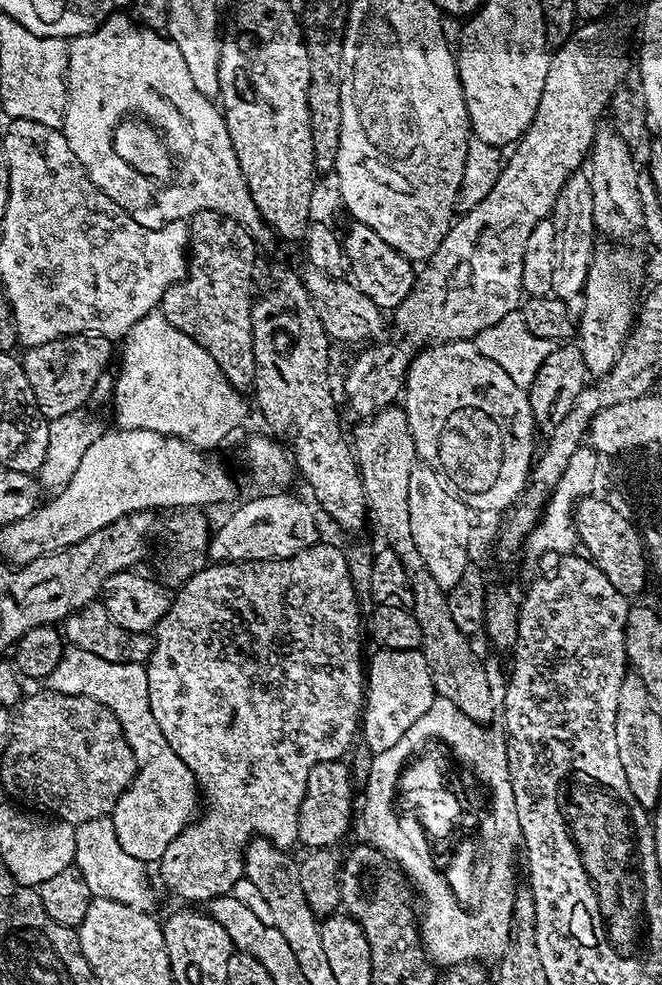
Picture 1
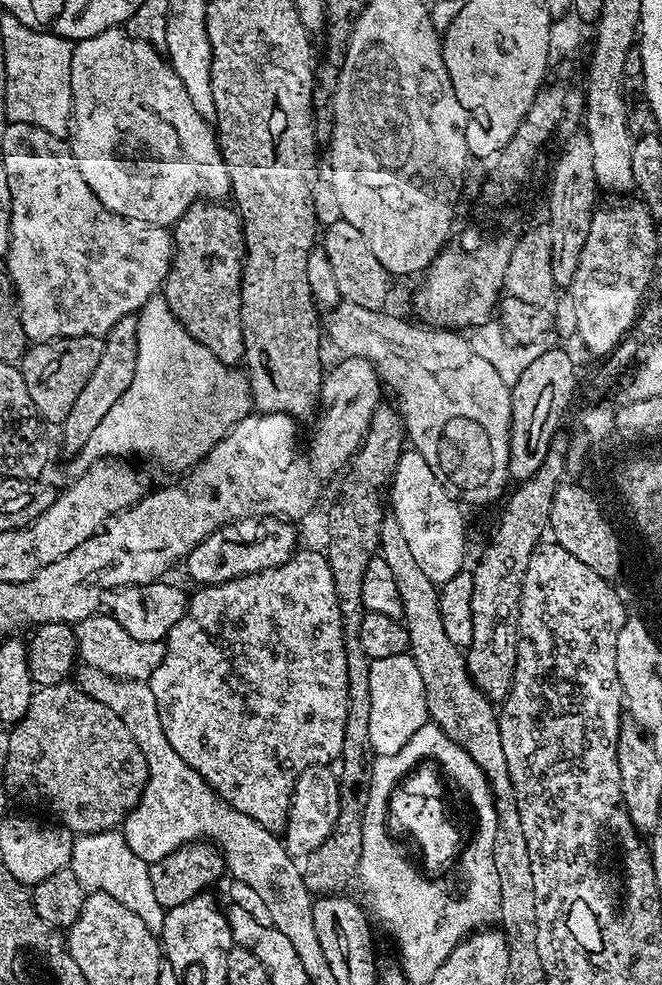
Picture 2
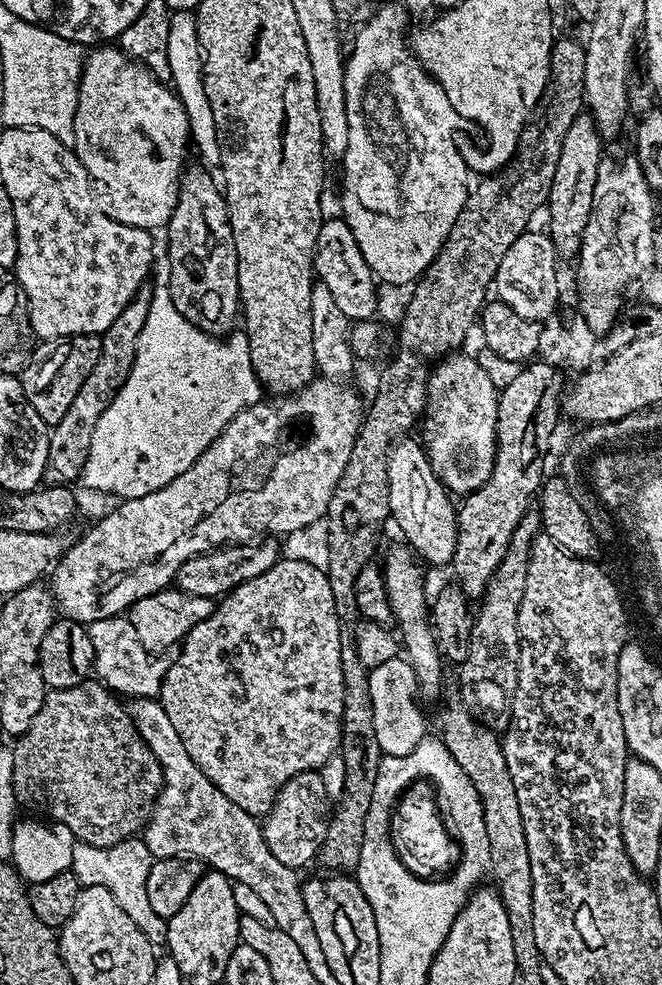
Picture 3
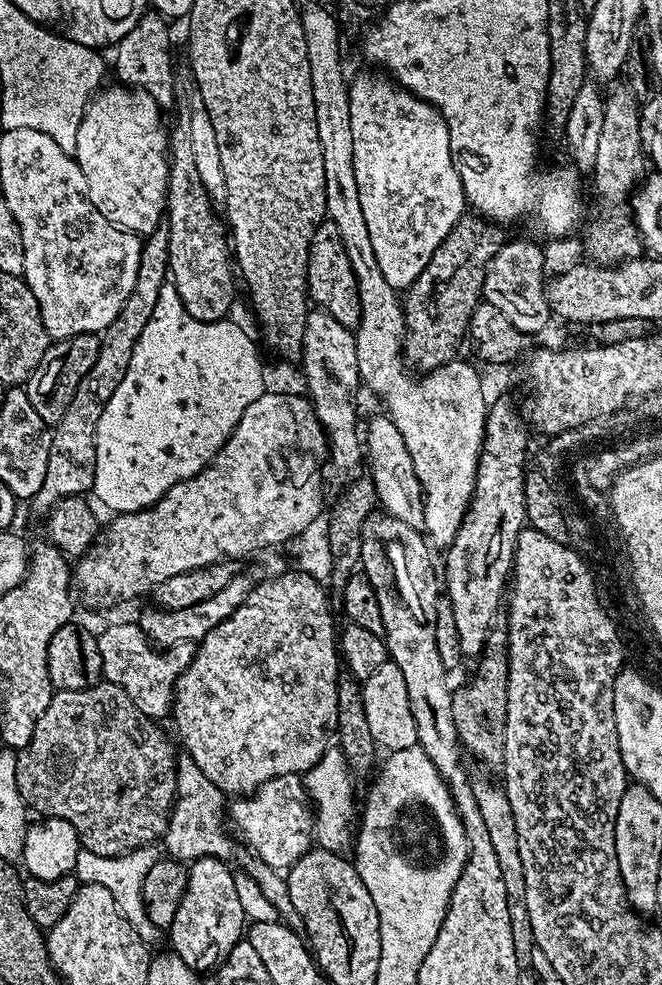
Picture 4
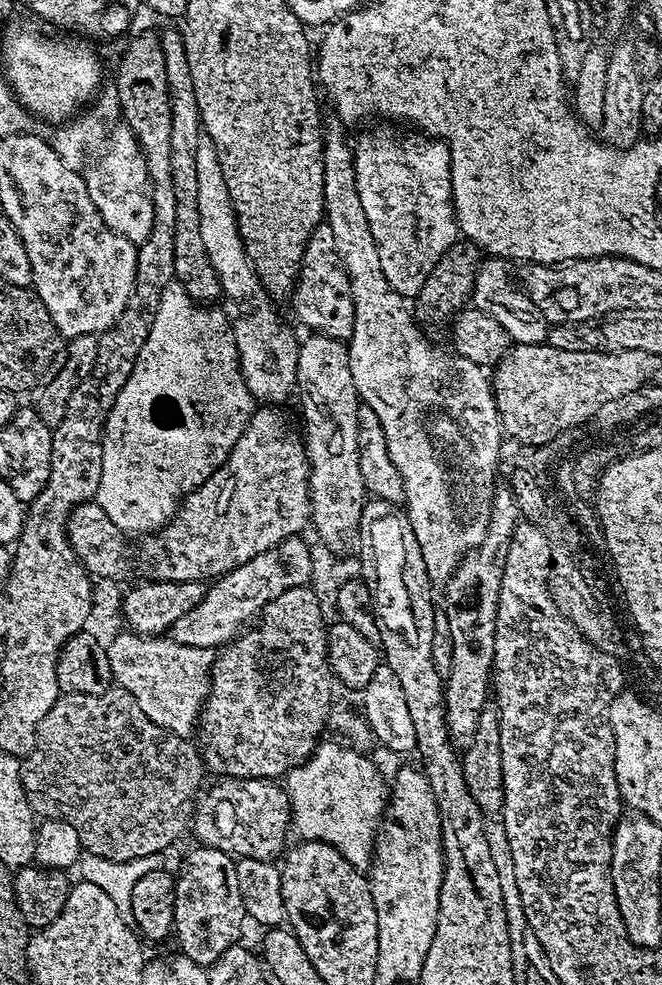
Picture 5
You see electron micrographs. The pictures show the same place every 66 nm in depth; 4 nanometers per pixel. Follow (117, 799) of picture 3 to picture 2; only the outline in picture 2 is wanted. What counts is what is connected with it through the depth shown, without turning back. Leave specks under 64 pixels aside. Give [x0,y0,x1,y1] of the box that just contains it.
[2,682,148,834]

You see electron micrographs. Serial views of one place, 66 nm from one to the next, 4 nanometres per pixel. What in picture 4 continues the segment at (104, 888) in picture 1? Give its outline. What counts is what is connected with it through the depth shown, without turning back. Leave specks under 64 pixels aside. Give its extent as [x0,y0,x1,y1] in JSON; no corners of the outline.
[73,846,164,948]

